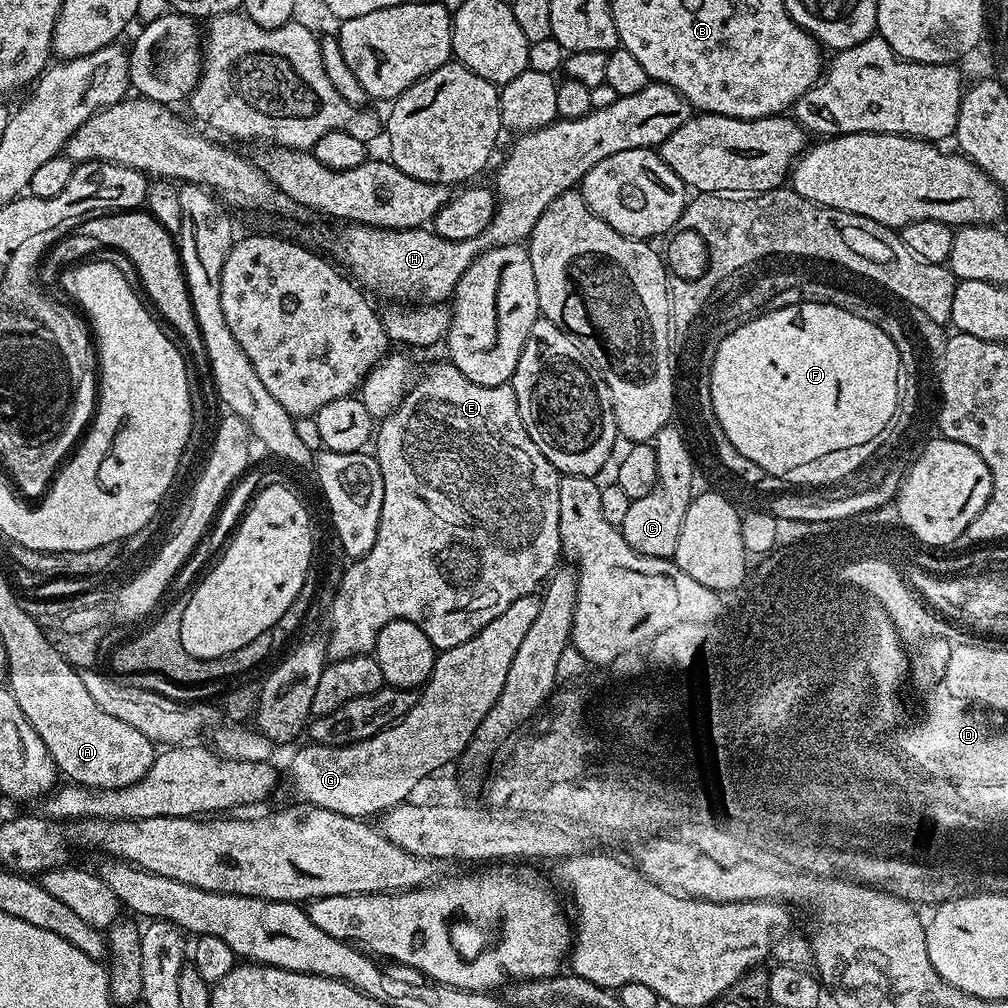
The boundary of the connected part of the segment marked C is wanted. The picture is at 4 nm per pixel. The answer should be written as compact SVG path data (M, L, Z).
M660 432L655 438L654 447L658 458L656 481L650 494L642 494L642 498L633 500L620 532L638 554L667 560L676 555L678 534L682 534L682 518L686 518L686 510L692 501L692 483L697 482L698 471L692 464L692 457L684 452L684 445L676 432Z

